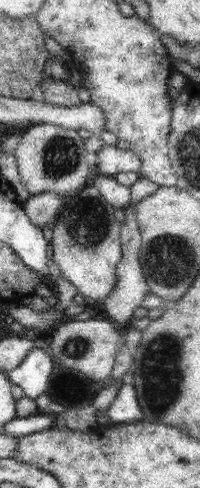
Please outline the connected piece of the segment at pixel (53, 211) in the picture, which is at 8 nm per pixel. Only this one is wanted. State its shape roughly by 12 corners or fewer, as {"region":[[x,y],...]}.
{"region":[[39,193],[22,204],[33,225],[52,225],[62,197]]}

